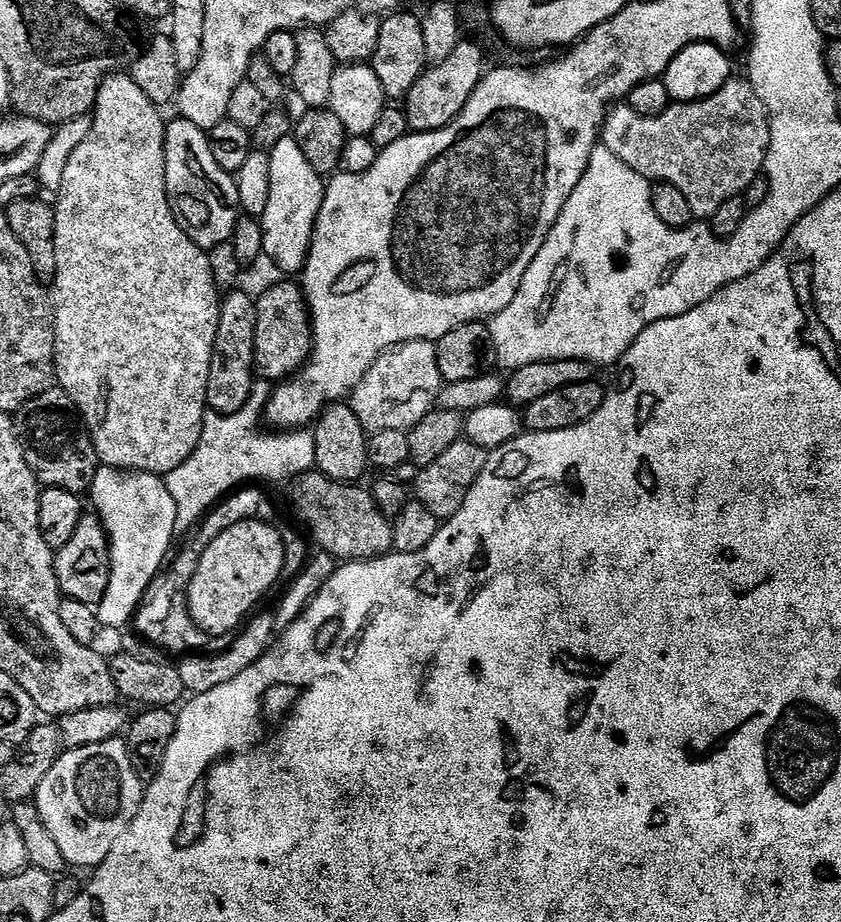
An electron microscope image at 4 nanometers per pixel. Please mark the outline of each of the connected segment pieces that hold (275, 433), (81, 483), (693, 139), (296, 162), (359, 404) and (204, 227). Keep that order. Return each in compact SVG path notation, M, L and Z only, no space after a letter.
M268 382L253 385L247 406L238 414L220 415L207 409L203 418L203 432L194 454L182 466L164 478L167 489L174 499L175 528L179 535L189 532L203 516L232 491L249 482L293 481L315 469L317 460L316 435L309 429L258 430L257 419L267 409L268 397L274 391Z
M53 386L20 409L18 413L18 435L24 446L26 462L32 467L32 473L36 475L36 479L44 488L61 488L77 494L87 493L91 489L96 472L102 465L96 453L92 436L88 432L88 426L84 422L84 417L76 408L70 394L66 394L63 388Z
M733 78L707 100L676 102L657 116L634 114L627 102L617 103L604 121L602 144L649 182L678 186L678 190L686 194L686 202L690 202L693 217L711 218L722 202L747 193L756 175L765 171L768 147L772 145L772 121L768 118L767 106L747 79Z
M294 138L286 139L274 146L270 151L272 165L270 166L270 202L268 210L263 217L264 225L264 251L267 259L272 259L284 272L303 273L304 264L308 261L308 250L312 247L312 233L316 231L316 219L324 201L325 181L306 162L306 154L298 146Z
M415 340L382 353L362 378L362 382L358 382L351 394L350 403L365 433L375 434L386 430L407 432L437 407L441 387L435 343Z
M176 118L164 129L164 153L168 200L177 220L184 227L184 233L205 250L229 243L236 221L242 215L238 186L233 173L218 166L209 133L186 119Z

